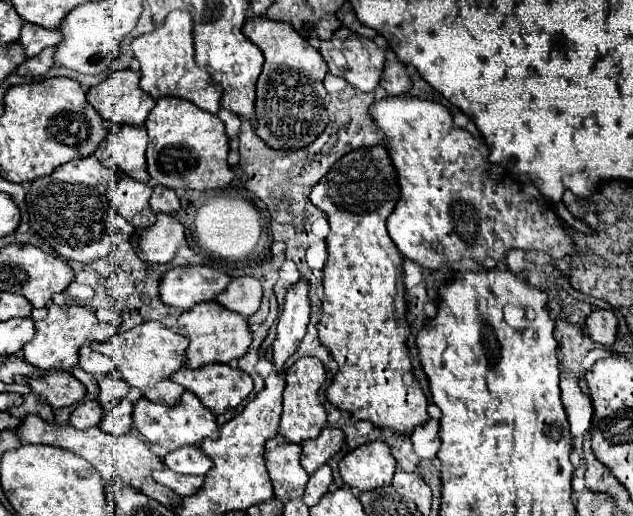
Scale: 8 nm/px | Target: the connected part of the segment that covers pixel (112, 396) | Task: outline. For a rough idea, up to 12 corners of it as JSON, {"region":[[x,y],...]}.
{"region":[[114,374],[100,378],[104,414],[114,408],[130,386]]}

